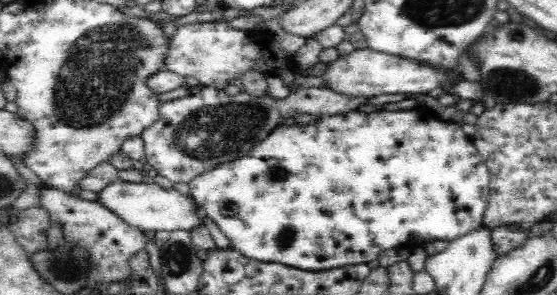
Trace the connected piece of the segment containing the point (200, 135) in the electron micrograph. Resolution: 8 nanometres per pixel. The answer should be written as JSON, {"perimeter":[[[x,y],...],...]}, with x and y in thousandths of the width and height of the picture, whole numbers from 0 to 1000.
{"perimeter":[[[364,292],[345,322],[287,349],[282,407],[257,437],[251,464],[259,481],[264,563],[275,563],[285,597],[311,624],[339,624],[352,593],[447,522],[447,505],[487,454],[512,400],[530,400],[533,386],[634,376],[661,336],[583,295],[531,302],[513,332],[490,336],[483,315],[461,329],[438,305],[415,325],[400,302]]]}

